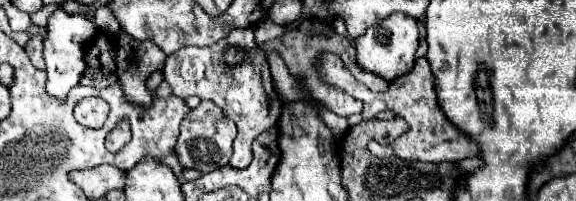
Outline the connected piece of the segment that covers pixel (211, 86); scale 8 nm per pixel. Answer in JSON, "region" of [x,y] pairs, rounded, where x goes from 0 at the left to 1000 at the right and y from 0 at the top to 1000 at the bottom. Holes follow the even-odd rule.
{"region":[[[427,134],[427,144],[403,154],[392,194],[375,214],[375,254],[372,254],[372,224],[368,234],[316,234],[313,254],[292,274],[285,323],[285,383],[295,413],[302,473],[309,483],[344,473],[347,493],[368,493],[378,532],[389,542],[396,582],[406,592],[406,612],[413,622],[413,672],[406,692],[406,771],[399,791],[399,821],[413,841],[431,831],[438,801],[438,751],[434,751],[438,701],[451,672],[451,652],[465,652],[469,632],[479,622],[486,542],[490,542],[490,502],[472,423],[462,274],[448,234],[438,144]],[[399,224],[424,264],[424,294],[413,323],[389,313],[389,254],[396,254]]]}

